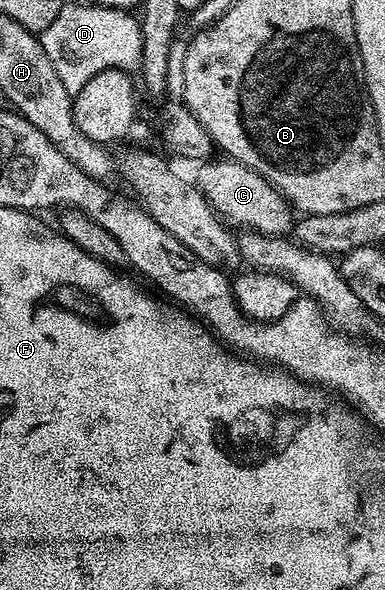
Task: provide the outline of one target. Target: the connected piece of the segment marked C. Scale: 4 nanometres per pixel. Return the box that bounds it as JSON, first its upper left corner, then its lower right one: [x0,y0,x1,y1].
[195,157,295,236]

